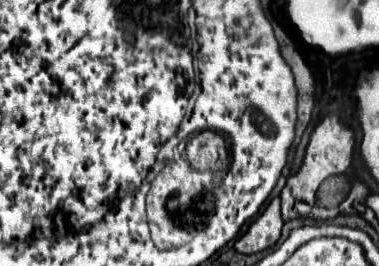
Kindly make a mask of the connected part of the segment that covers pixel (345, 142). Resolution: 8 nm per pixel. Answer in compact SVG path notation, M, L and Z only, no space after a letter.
M325 114L323 120L317 124L317 128L313 130L307 150L305 150L305 158L303 164L299 168L297 174L293 174L285 188L281 190L281 214L283 220L289 218L297 218L299 214L295 212L295 202L303 200L307 204L313 206L315 202L315 192L321 186L321 182L333 174L343 174L351 168L353 162L353 150L355 150L355 132L351 128L347 128L335 114Z

